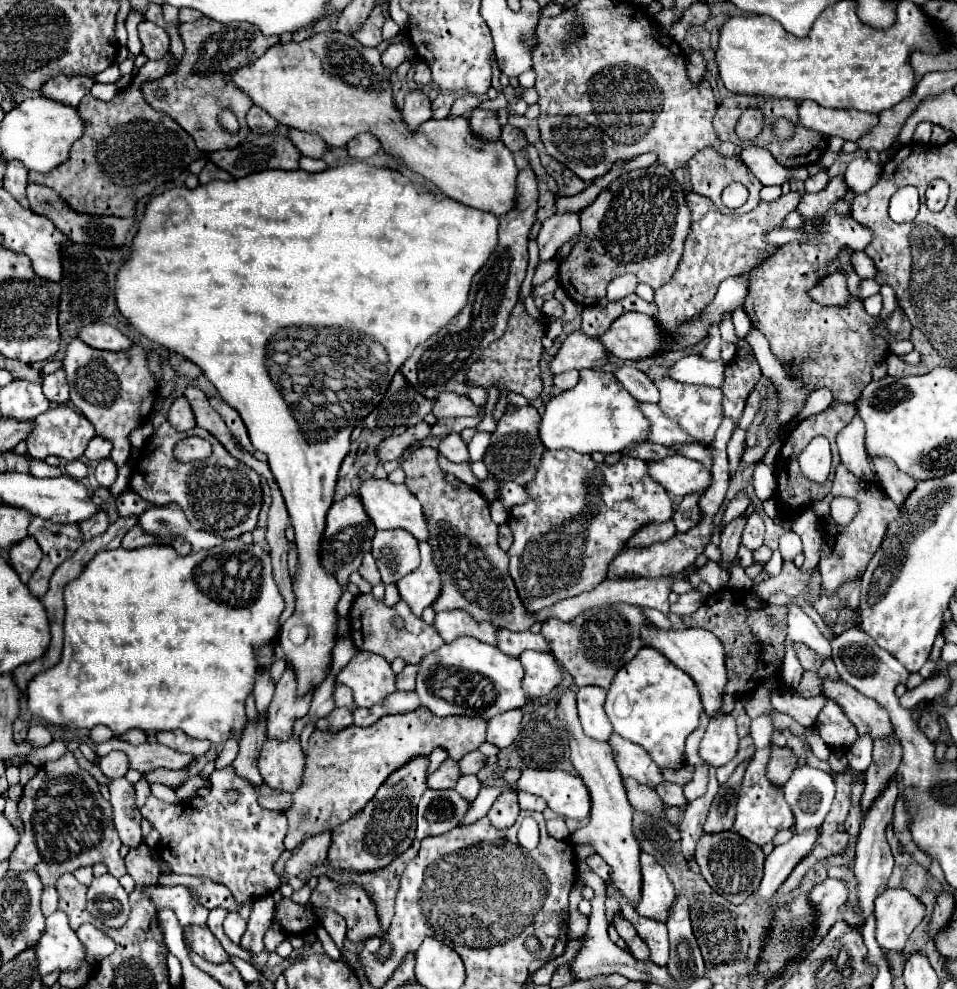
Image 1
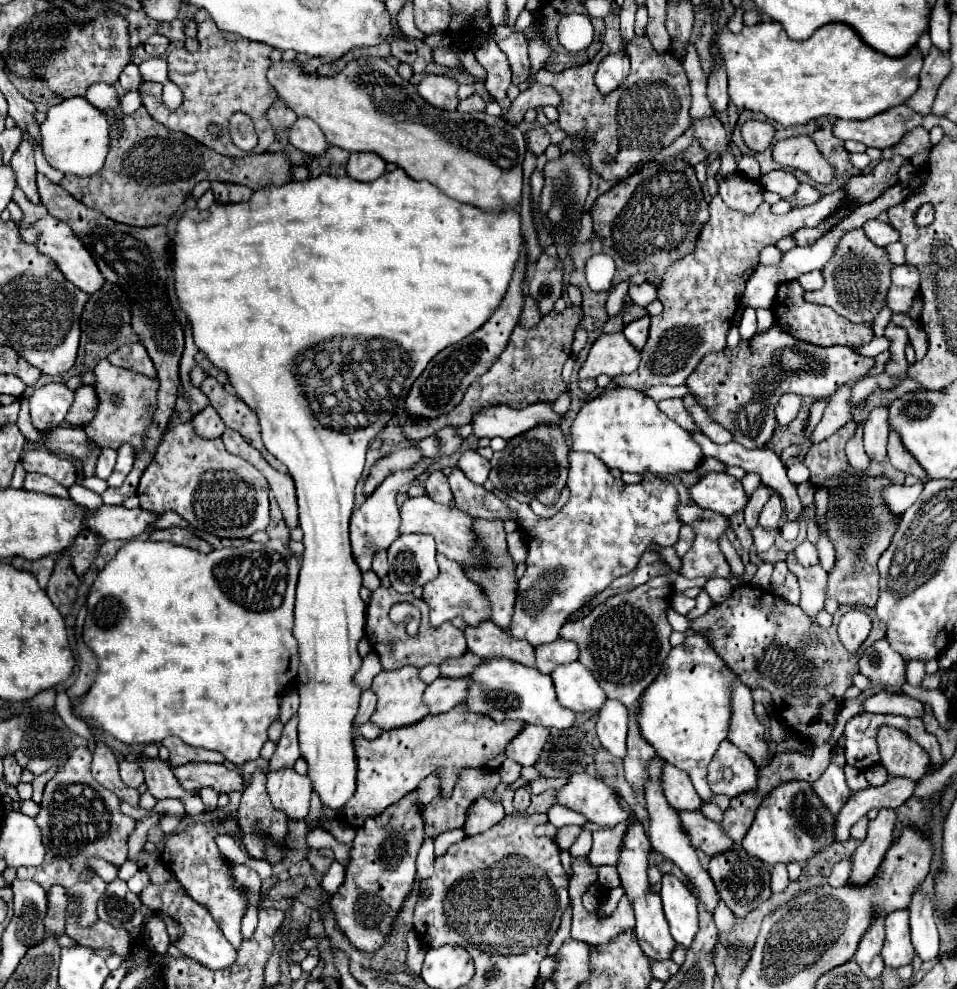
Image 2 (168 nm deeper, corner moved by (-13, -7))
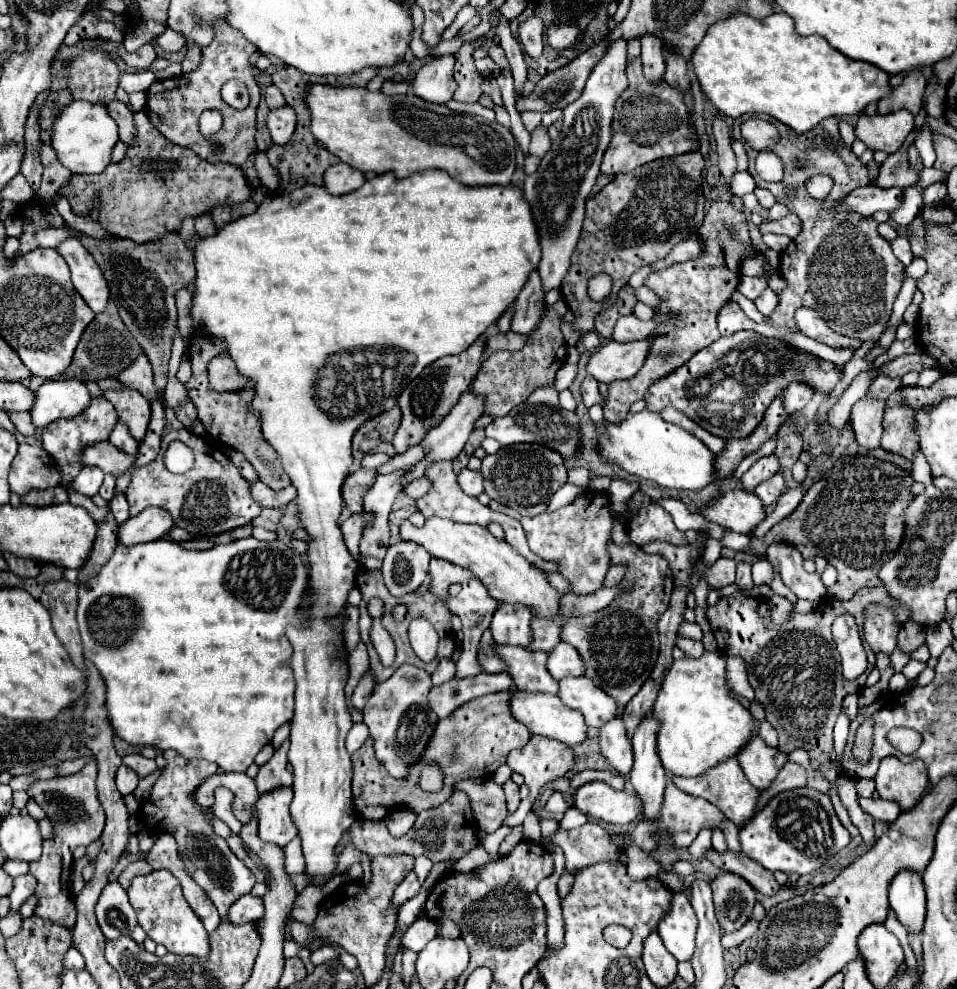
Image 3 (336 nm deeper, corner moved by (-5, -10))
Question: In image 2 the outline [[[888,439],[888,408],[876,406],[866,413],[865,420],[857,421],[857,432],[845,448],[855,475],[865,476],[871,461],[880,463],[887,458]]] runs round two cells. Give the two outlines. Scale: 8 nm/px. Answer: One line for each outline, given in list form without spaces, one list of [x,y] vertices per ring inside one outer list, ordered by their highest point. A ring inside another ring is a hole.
[[[876,406],[866,413],[866,418],[862,422],[864,452],[871,461],[880,463],[887,458],[889,439],[887,406]]]
[[[857,421],[857,432],[855,436],[852,436],[851,440],[848,441],[845,454],[850,465],[852,465],[852,469],[854,469],[855,475],[865,476],[871,459],[866,455],[866,452],[864,452],[862,421]]]

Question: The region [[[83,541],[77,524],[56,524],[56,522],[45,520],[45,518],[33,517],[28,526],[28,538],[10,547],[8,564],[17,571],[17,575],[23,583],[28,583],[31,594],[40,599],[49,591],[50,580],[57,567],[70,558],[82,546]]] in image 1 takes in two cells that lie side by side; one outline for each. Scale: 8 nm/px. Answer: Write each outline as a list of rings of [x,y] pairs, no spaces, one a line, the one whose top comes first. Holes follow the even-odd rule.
[[[33,517],[28,536],[35,538],[42,550],[41,563],[28,581],[28,588],[37,599],[49,591],[52,575],[58,566],[82,546],[82,535],[77,524],[56,524],[45,518]]]
[[[28,536],[10,547],[8,564],[17,571],[23,583],[28,583],[41,563],[42,550],[35,538]]]

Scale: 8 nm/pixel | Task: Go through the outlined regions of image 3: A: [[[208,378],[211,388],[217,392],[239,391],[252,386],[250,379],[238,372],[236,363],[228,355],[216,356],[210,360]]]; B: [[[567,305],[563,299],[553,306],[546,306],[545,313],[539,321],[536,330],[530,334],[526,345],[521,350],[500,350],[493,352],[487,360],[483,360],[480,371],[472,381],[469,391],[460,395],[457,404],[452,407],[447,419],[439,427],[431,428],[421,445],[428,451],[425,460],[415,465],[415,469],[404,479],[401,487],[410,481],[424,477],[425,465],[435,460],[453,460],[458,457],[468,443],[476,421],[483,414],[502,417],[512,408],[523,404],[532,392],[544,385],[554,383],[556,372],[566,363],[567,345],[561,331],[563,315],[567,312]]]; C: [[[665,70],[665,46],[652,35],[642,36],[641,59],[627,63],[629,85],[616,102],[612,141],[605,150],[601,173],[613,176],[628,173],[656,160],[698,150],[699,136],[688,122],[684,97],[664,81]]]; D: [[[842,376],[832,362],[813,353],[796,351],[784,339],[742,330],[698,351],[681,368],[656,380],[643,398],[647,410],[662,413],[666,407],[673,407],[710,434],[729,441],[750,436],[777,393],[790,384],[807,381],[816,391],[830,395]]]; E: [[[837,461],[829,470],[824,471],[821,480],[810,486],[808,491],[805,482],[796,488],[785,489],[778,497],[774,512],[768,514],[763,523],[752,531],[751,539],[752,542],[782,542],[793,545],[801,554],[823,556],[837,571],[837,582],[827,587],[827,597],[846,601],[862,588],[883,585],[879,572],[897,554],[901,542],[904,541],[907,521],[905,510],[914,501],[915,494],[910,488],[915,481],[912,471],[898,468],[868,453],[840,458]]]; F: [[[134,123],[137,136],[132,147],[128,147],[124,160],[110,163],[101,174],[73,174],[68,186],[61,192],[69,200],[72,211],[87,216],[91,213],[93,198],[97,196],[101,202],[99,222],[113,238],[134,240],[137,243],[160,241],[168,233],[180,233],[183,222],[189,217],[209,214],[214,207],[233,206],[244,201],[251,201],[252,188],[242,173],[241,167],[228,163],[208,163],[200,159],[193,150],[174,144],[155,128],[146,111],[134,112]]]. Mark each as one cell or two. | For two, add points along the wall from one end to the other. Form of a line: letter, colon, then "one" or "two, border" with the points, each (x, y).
A: one
B: two, border (469, 391), (471, 390), (483, 397), (483, 411), (485, 413)
C: two, border (641, 59), (640, 67), (643, 76), (649, 82), (663, 81)
D: one
E: two, border (806, 491), (795, 508), (762, 537), (751, 538)
F: one

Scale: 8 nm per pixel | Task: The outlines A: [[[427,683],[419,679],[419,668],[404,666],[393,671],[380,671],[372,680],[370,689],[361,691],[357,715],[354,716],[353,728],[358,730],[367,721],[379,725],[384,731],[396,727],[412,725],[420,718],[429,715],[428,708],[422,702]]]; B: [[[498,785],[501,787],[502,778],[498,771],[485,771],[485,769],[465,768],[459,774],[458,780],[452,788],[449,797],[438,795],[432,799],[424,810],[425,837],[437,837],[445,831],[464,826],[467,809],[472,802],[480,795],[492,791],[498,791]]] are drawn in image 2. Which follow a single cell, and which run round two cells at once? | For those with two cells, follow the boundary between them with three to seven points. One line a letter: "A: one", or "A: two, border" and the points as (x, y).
A: two, border (369, 689), (375, 694), (376, 698), (376, 704), (370, 716), (371, 719)
B: one

